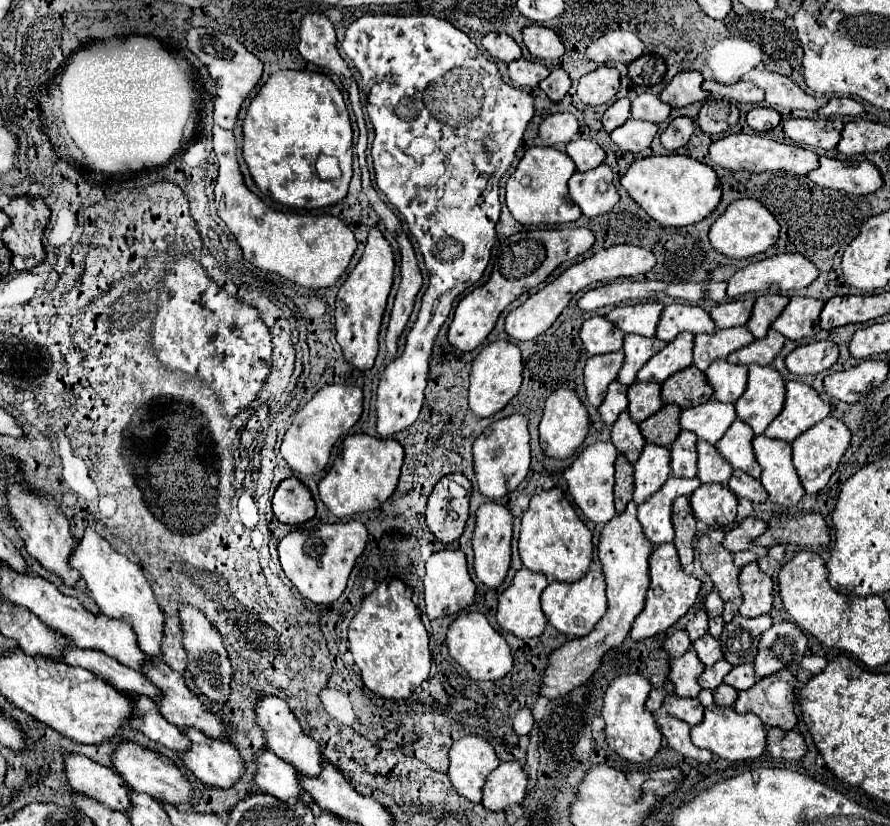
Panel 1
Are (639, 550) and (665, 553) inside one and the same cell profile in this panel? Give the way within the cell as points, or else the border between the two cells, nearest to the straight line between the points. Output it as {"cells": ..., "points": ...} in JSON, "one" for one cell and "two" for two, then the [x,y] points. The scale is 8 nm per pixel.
{"cells":"two","points":[[631,630],[634,620],[636,620],[638,614],[642,612],[645,606],[645,597],[650,587],[649,557],[653,547]]}

